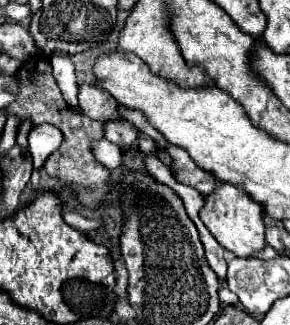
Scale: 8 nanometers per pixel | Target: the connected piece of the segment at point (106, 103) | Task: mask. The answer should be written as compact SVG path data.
M80 85L78 107L82 113L94 121L122 121L124 117L118 111L118 103L108 91L98 89L96 85Z

